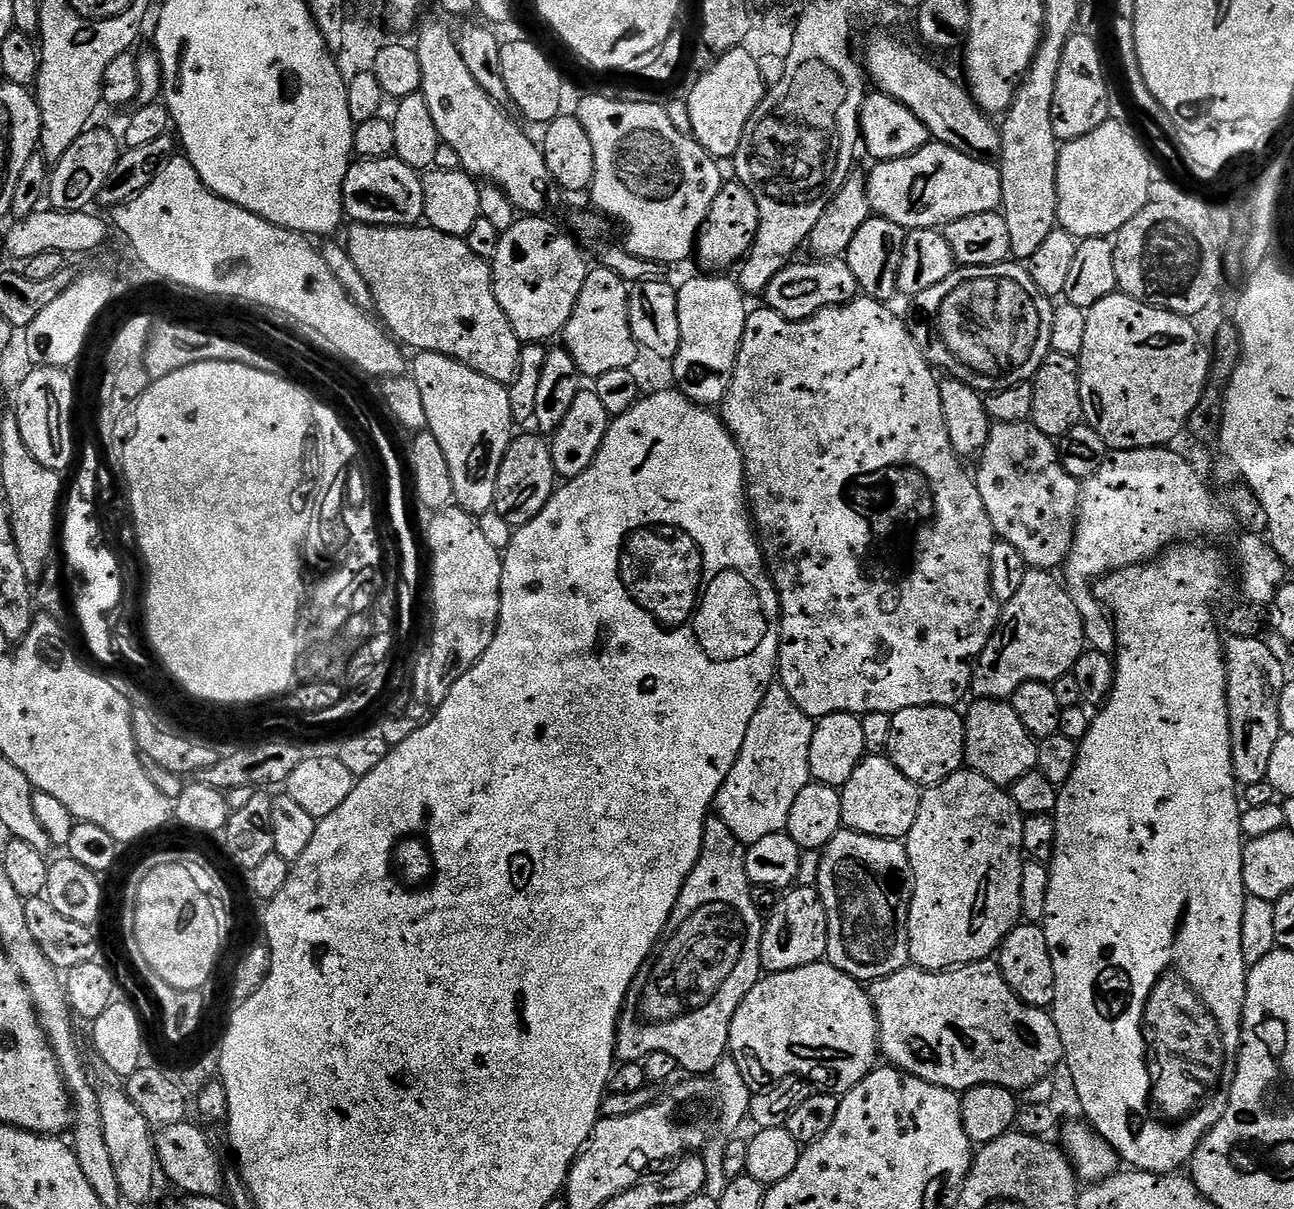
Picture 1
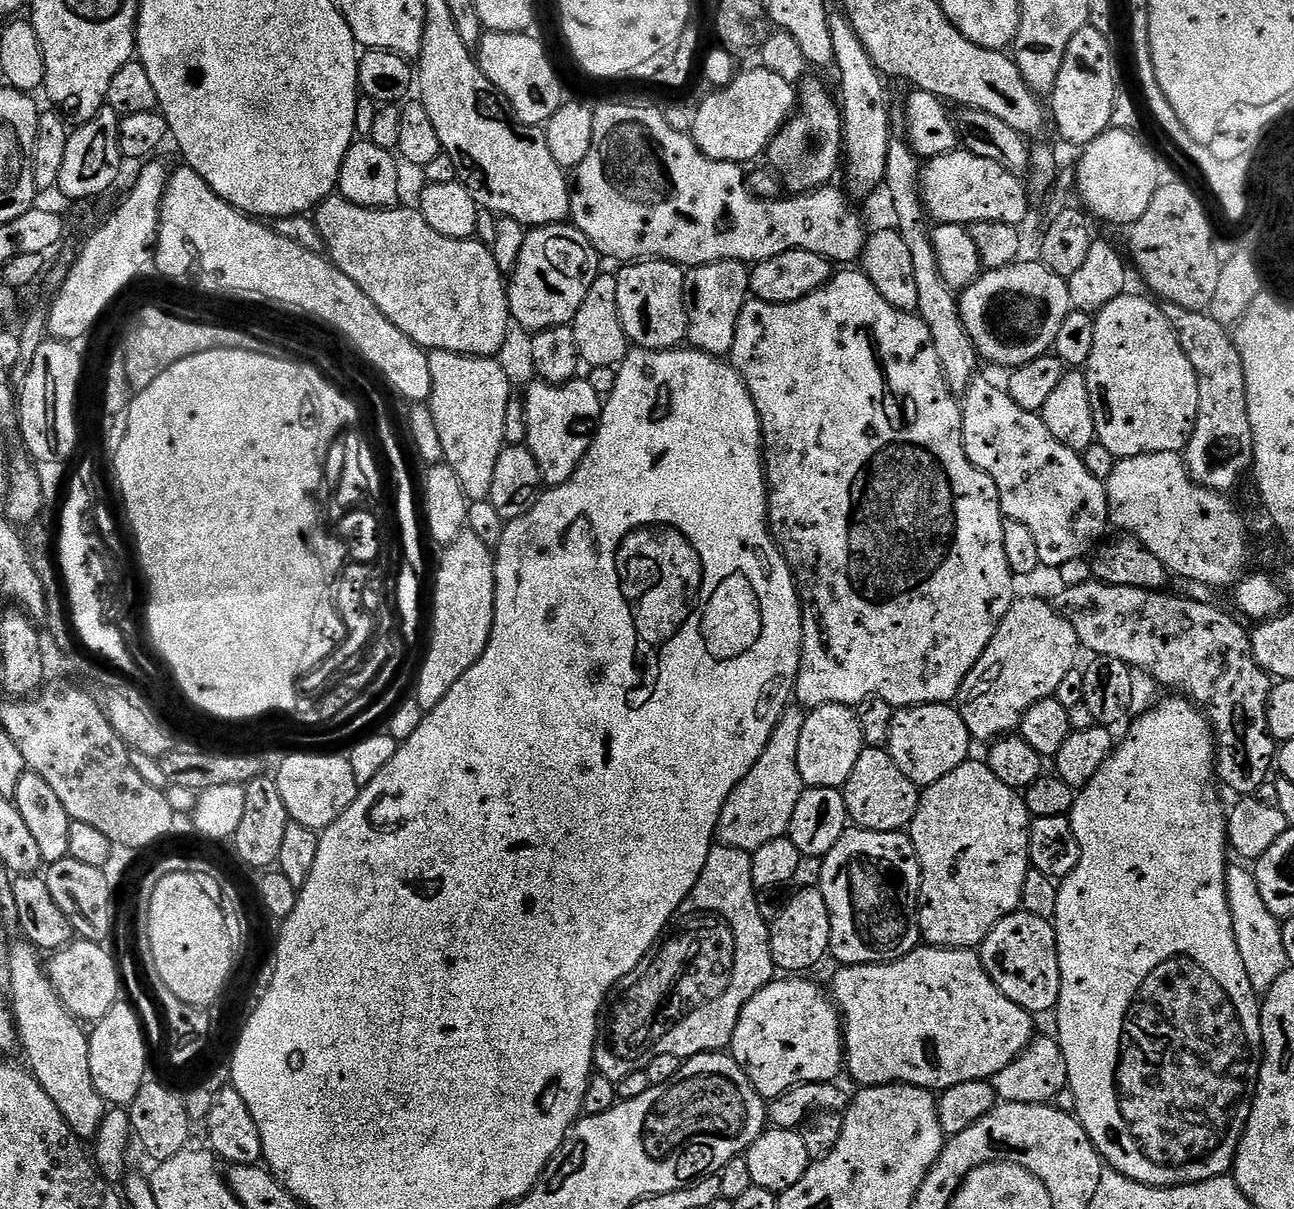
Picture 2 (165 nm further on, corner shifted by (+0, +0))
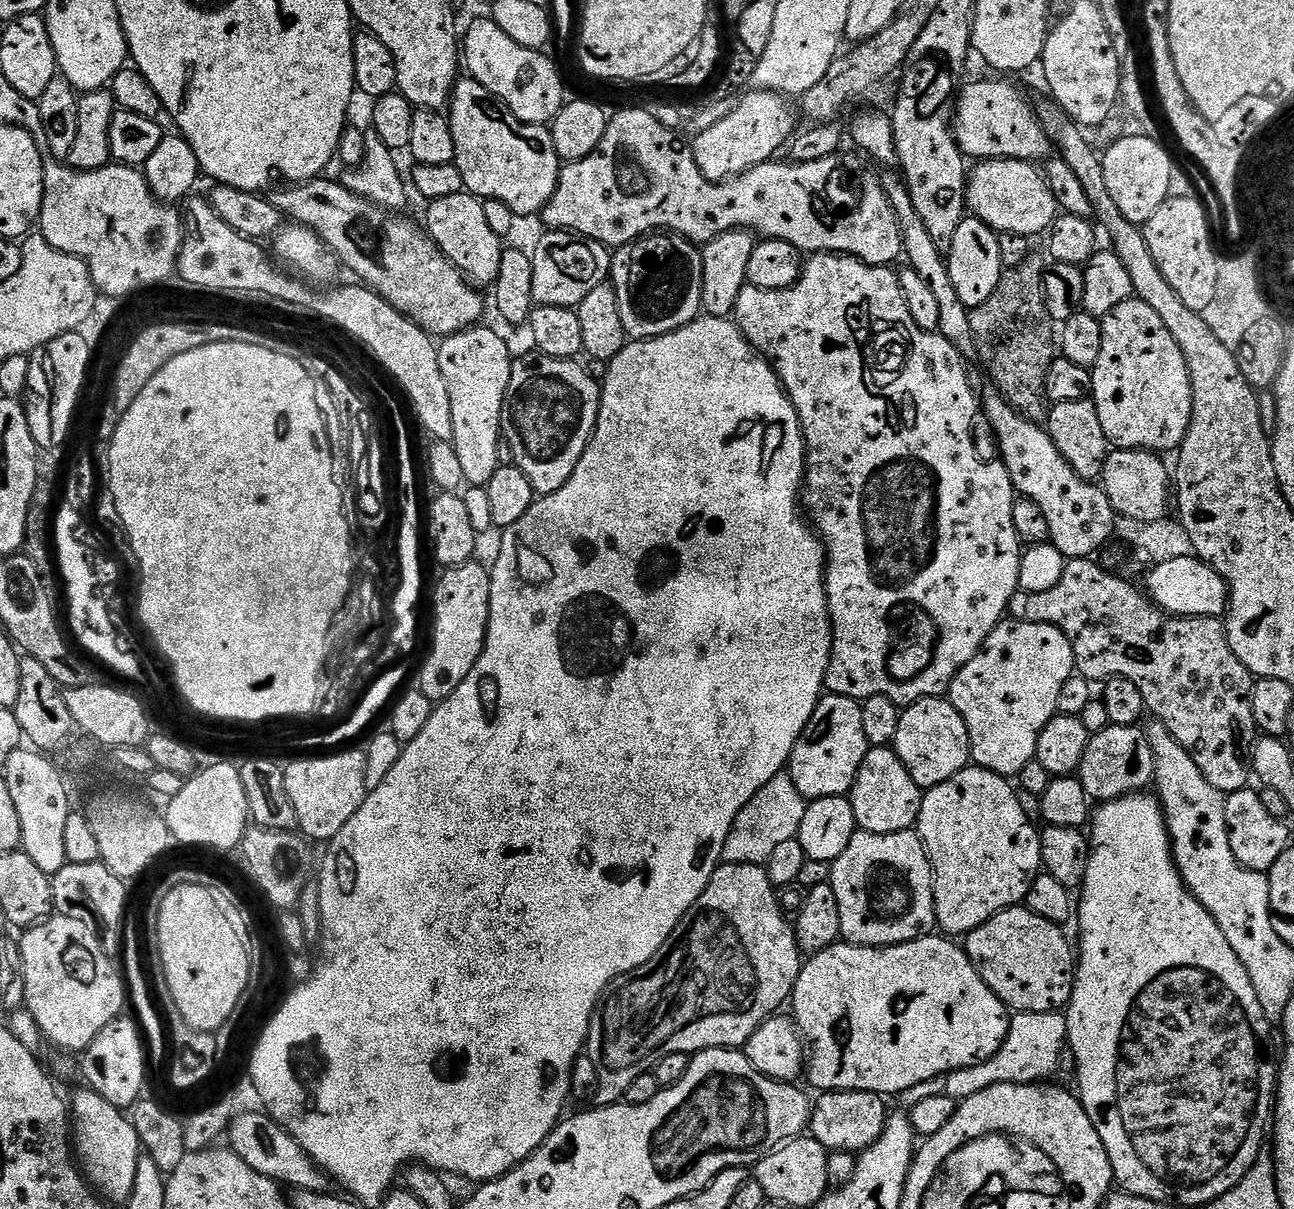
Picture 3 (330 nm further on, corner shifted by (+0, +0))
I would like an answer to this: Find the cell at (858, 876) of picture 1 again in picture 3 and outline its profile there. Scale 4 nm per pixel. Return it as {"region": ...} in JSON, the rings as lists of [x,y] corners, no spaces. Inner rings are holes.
{"region":[[[857,830],[854,838],[850,838],[850,846],[846,846],[840,857],[832,861],[830,883],[834,898],[838,898],[840,935],[849,944],[867,948],[889,948],[929,935],[937,927],[932,864],[920,835],[914,830],[894,834],[870,834]]]}

